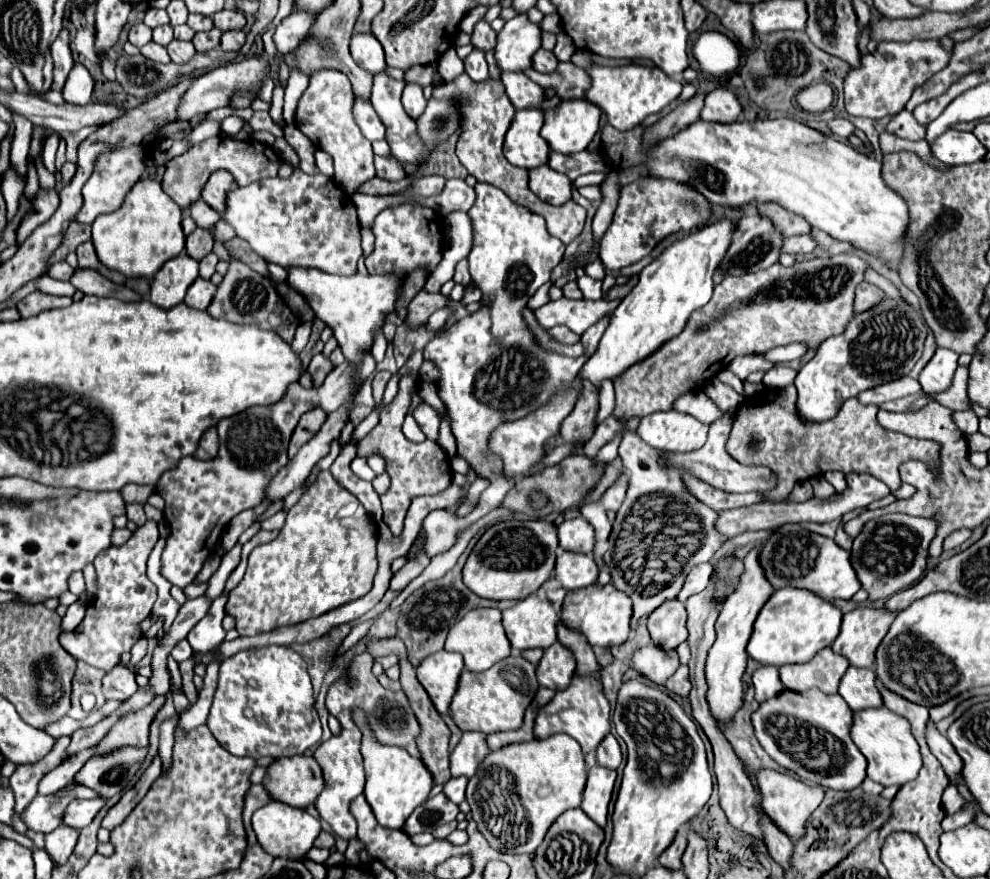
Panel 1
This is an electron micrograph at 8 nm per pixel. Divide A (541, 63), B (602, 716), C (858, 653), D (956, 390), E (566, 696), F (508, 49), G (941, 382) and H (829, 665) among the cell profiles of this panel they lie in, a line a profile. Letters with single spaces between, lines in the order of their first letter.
A
B E
C
D
F
G
H

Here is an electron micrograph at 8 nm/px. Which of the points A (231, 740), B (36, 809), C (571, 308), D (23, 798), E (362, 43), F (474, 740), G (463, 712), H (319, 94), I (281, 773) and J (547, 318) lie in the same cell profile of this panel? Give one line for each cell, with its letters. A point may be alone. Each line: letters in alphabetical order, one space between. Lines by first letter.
A
B
C J
D
E
F
G
H
I

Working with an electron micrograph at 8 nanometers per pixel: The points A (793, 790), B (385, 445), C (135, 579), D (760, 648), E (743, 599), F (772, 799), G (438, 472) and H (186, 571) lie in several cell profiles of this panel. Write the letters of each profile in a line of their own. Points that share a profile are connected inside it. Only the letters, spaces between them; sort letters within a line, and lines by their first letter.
A F
B G
C
D
E
H

